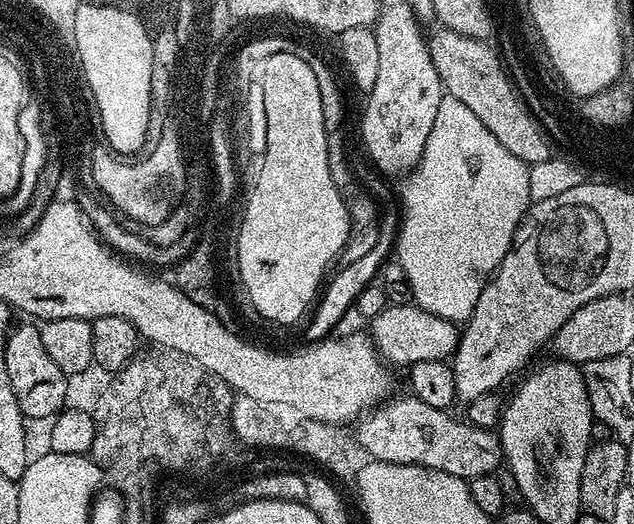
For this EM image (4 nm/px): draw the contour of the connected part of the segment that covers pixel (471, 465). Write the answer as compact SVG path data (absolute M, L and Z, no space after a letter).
M413 396L406 397L392 397L358 419L354 427L355 438L363 445L368 459L410 466L429 466L433 470L444 470L445 473L464 480L498 471L498 466L504 461L503 448L492 431L490 434L479 426L470 426L459 418L450 418L452 415L446 410L421 404L421 400Z

